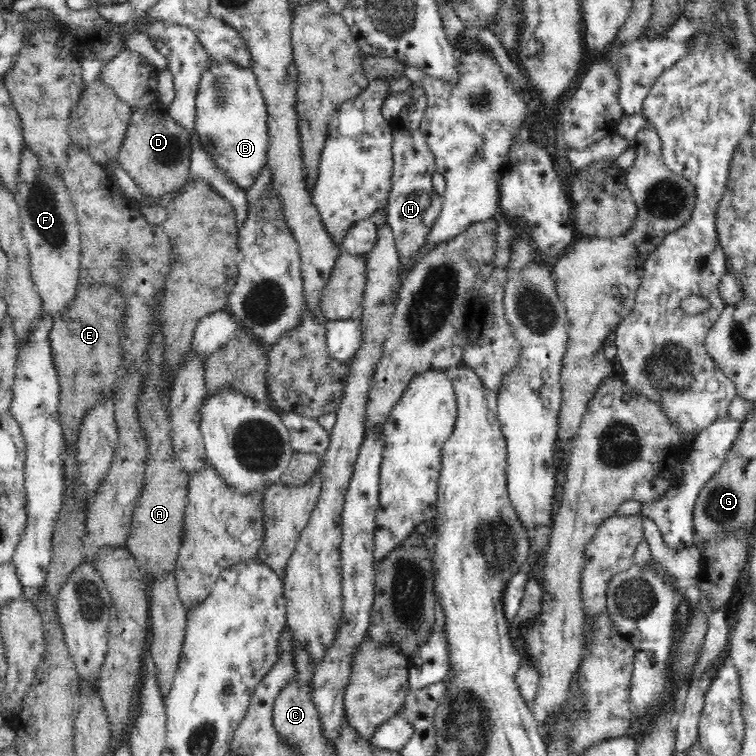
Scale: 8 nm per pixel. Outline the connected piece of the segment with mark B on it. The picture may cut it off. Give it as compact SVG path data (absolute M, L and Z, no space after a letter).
M217 63L204 73L196 92L196 132L201 145L208 151L214 163L228 175L230 181L247 191L267 164L269 147L267 106L252 69L238 67L236 63Z

